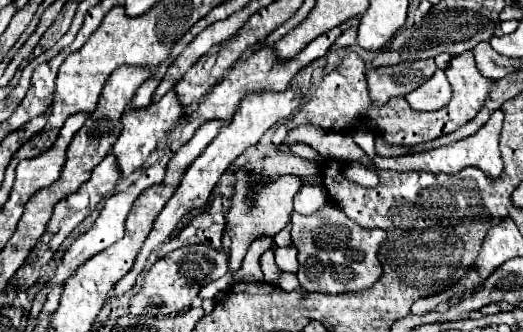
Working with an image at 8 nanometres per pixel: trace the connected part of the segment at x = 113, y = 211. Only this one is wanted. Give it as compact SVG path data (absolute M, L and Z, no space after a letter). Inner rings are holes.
M157 159L153 165L149 165L149 167L145 169L143 177L137 179L129 189L111 195L111 197L105 201L105 207L103 207L99 219L93 223L93 227L91 227L85 235L81 235L75 243L69 245L69 249L67 249L65 255L63 255L63 261L65 261L67 257L93 257L93 255L97 255L99 251L103 251L103 249L107 249L109 245L113 245L113 243L117 243L119 239L123 239L123 235L125 235L125 219L127 219L127 215L129 215L129 211L131 211L135 199L139 197L139 193L141 193L143 189L147 189L147 187L151 187L151 185L155 185L155 183L161 183L161 181L163 181L163 175L165 175L165 163L163 163L163 159Z

